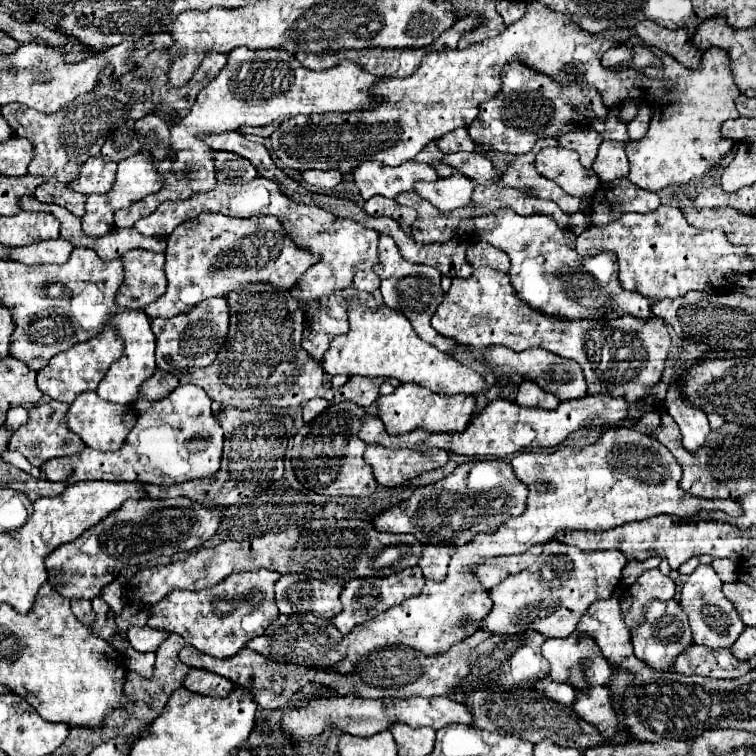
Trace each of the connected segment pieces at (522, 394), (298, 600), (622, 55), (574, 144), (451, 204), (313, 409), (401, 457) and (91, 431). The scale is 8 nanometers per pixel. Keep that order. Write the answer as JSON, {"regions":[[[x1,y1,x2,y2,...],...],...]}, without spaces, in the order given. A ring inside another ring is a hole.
{"regions":[[[524,379,520,389,518,389,516,403,530,407,532,401,558,401,558,399,550,391,544,391,544,389,536,387,536,383,532,383,532,379]],[[288,573,276,581,276,605,280,613,314,613,332,619,342,611,340,585,328,585,302,573]],[[632,37,632,39,628,41,626,47,614,47,614,49,608,49,608,51,604,53,604,57,602,57,602,65,604,65,604,67,616,67,616,65,626,63,626,61,630,59,630,51,632,51,632,47,638,45,638,43,640,43,640,39,638,39,638,37]],[[592,129,588,131,572,131,560,137,558,141,562,147,566,149,574,149,580,155,580,161,584,167,592,167,596,153,598,153,598,145,600,145,600,135]],[[454,173,448,179,438,179,434,183,416,183,414,189,436,209,452,211,458,207,466,207,470,203,474,181,460,173]],[[312,399,306,403,304,411,302,411,302,417,304,417,304,423,310,423,312,419,316,419,316,415,320,415,324,409,328,409,328,401,326,399]],[[368,445,364,461,372,467,372,475,382,487,396,487,426,471,438,469,448,461,448,453,434,449,420,453,418,449,388,449,382,445]],[[94,391,80,393,68,411,68,429,74,431,88,447,94,449,120,449,134,423,136,423,136,413,132,405,102,401]]]}

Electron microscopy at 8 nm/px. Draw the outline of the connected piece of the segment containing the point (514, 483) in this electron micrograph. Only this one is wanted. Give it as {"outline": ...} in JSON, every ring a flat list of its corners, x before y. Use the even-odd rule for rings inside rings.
{"outline":[[492,459,458,465,448,477,418,487,408,499,400,501,378,513,372,519,376,531,388,533,412,533,422,545,448,543,460,547,474,539,476,533,492,533,504,519,524,513,528,497,528,485,516,479,512,465],[460,485,460,491,454,489]]}

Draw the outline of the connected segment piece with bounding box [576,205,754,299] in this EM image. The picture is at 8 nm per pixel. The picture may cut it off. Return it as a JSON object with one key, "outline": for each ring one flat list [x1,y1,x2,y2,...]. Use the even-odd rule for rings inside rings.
{"outline":[[660,205,656,211,640,215,640,213,624,213,620,219,596,227,586,227,576,241,576,249,580,255,595,255,600,251,614,251,618,255,620,265,620,283,628,291,636,291,648,299,676,299,676,295,684,295,688,291,706,291,706,293,726,293,730,291,730,285,726,281,728,275,742,275,752,273,754,259,750,259,744,253,744,247,736,247,728,243,724,231,712,229,696,229,686,223,684,215,678,207]]}

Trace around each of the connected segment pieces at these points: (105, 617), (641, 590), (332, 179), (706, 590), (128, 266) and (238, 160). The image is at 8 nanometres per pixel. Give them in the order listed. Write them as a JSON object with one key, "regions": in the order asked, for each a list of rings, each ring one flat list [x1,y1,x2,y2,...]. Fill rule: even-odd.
{"regions":[[[100,597,92,599,92,607,96,613,96,621,92,623,92,631,102,637,102,639,110,639,116,633,116,623,114,623,114,611,108,607,108,603,104,603]],[[648,569,644,571,636,583,622,595,620,599,620,609,624,615,624,621,628,629,638,627,644,623,644,605,652,599,668,601,676,593,676,585,670,577,662,575,658,569]],[[304,171,302,173,304,183,320,187,320,189,332,189,342,181,340,171]],[[700,565,684,583,682,595,680,595,680,605,686,611,690,619,690,629,692,629,692,639,696,645,706,645,710,649,722,649,722,647,732,647,732,643,740,637,744,631,744,623,734,609,734,605,724,597,722,593,722,581,716,575,716,571,710,565]],[[130,249,122,257,124,283,116,293,116,303,128,309,142,309,166,291,164,255,144,249]],[[216,153,214,155,214,169,218,183,248,183,258,177,254,165,234,153]]]}

